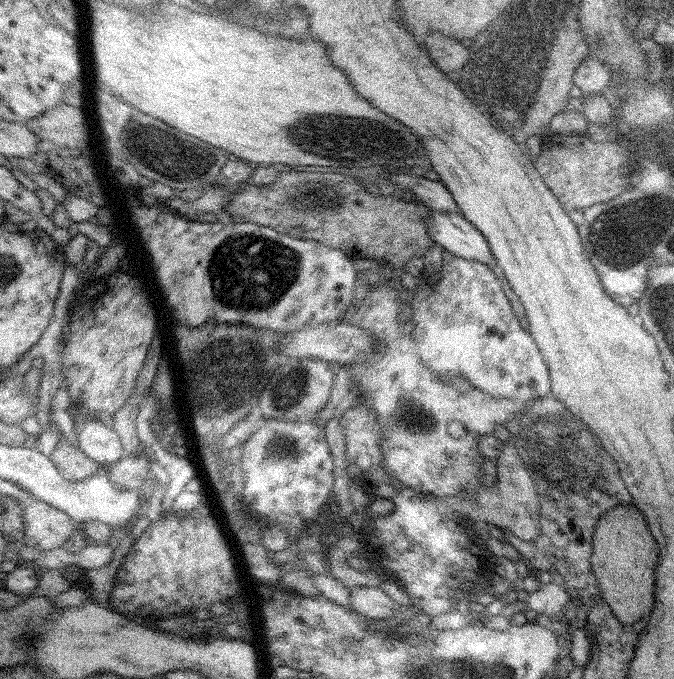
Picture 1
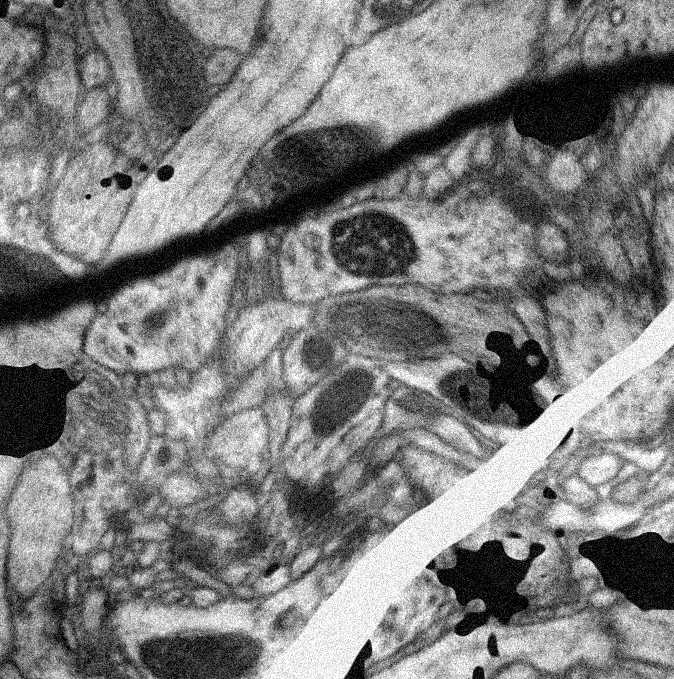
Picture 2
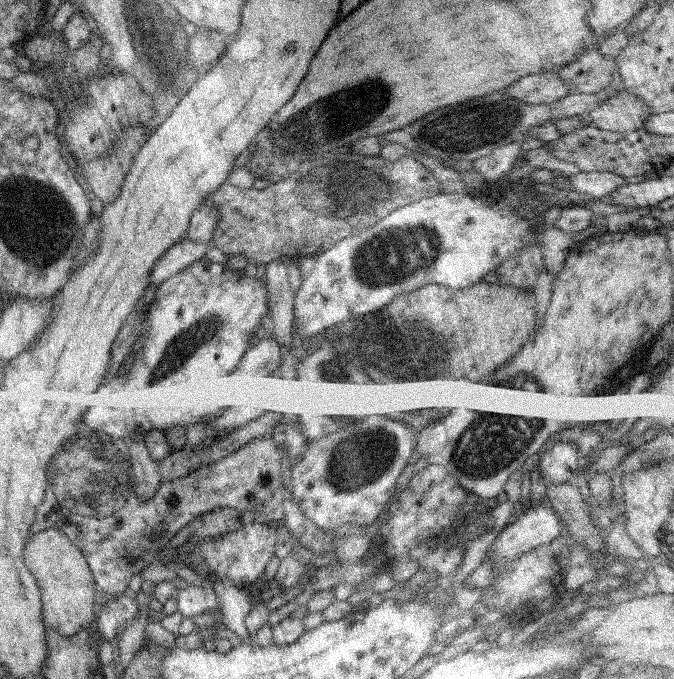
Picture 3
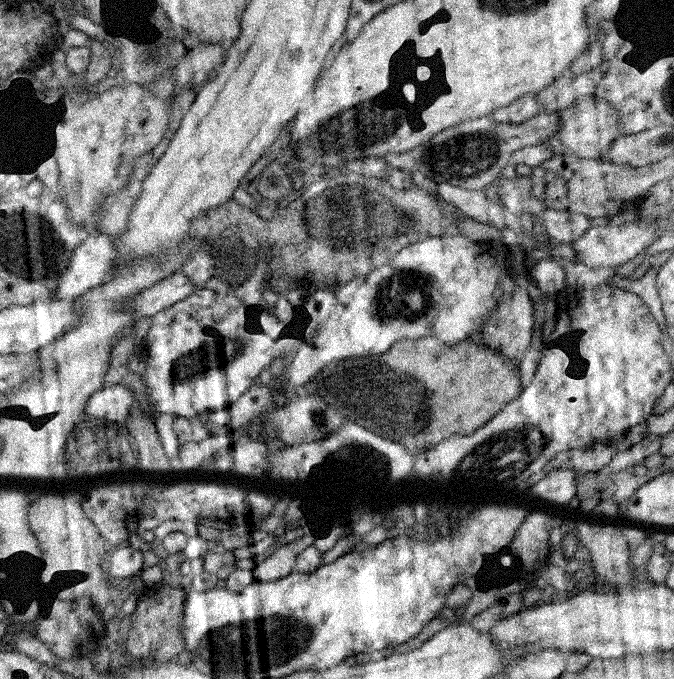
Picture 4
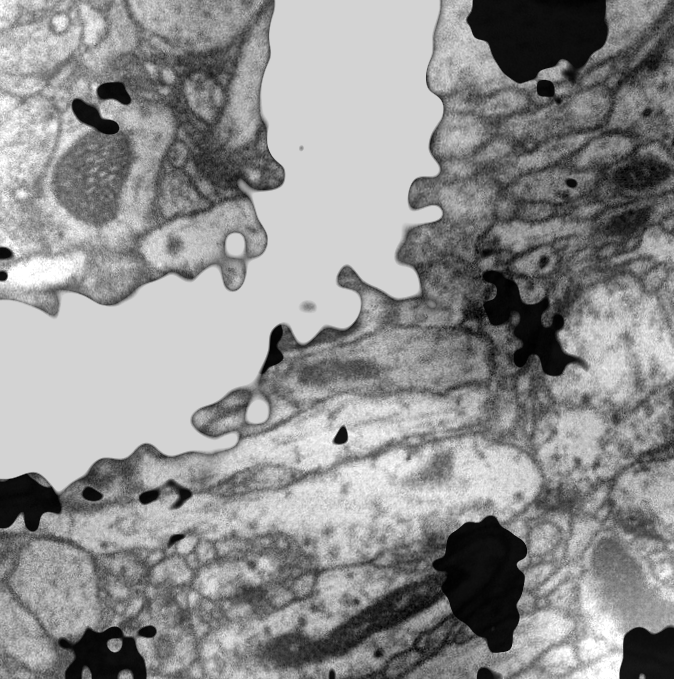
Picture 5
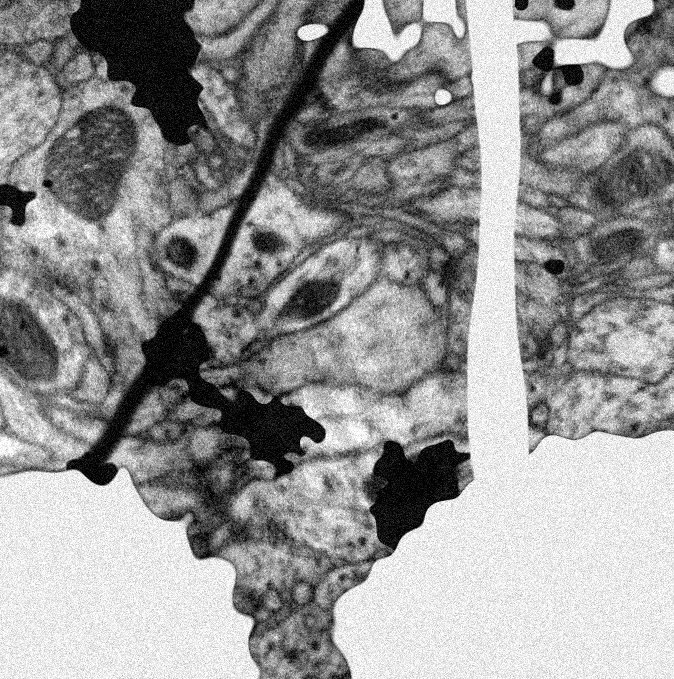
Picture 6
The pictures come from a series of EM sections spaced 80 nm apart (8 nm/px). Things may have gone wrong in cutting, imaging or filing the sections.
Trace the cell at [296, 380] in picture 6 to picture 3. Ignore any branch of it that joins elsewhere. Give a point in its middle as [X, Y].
[418, 348]

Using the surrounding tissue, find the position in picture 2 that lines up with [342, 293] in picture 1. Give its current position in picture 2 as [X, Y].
[289, 261]

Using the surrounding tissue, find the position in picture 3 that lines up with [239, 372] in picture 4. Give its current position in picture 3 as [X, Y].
[236, 341]

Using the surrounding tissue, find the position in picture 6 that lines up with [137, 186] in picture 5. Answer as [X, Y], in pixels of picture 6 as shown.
[133, 178]

